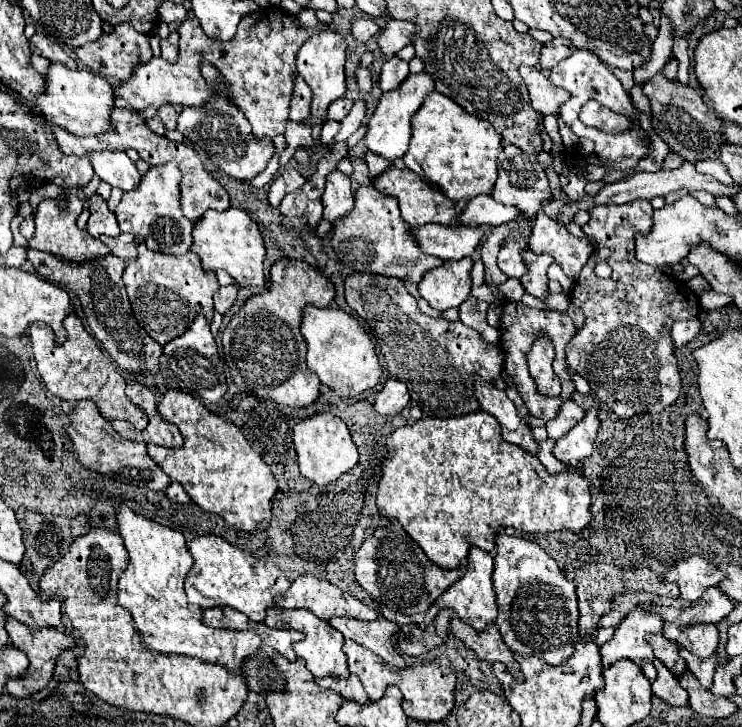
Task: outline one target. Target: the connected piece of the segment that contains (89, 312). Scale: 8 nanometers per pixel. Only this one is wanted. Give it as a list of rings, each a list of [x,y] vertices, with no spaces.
[[[28,248],[28,262],[36,268],[40,276],[78,296],[92,336],[100,342],[100,346],[110,354],[110,358],[118,364],[122,372],[128,372],[132,376],[160,372],[162,346],[156,344],[156,340],[152,340],[132,316],[132,308],[122,282],[122,272],[126,266],[124,260],[110,254],[86,264],[62,264],[56,256],[50,256],[48,252]]]

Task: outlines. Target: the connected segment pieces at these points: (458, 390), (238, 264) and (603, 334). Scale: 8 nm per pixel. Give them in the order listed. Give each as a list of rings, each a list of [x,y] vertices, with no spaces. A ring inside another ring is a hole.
[[[350,274],[346,278],[346,302],[370,326],[380,346],[384,366],[392,378],[408,386],[410,402],[418,406],[424,416],[452,418],[480,410],[474,394],[474,374],[486,382],[500,378],[504,354],[498,346],[484,342],[480,332],[462,322],[422,314],[406,286],[388,276]]]
[[[228,208],[224,212],[208,210],[200,222],[194,224],[194,244],[192,252],[196,252],[202,260],[204,270],[226,270],[240,286],[264,286],[264,240],[258,230],[258,224],[238,208]]]
[[[634,200],[634,202],[622,204],[622,206],[610,204],[610,206],[596,206],[596,208],[592,208],[592,210],[590,210],[590,222],[588,222],[586,226],[582,226],[582,230],[584,230],[584,234],[586,234],[588,238],[594,238],[594,240],[598,242],[598,256],[592,254],[592,258],[594,259],[589,259],[582,268],[580,276],[578,276],[578,284],[576,284],[574,290],[570,292],[570,302],[572,302],[574,306],[582,308],[582,312],[584,312],[584,316],[586,316],[586,322],[584,322],[584,328],[578,330],[576,336],[574,336],[574,338],[568,342],[568,346],[566,346],[566,364],[568,364],[568,368],[570,368],[572,372],[576,372],[576,374],[582,376],[584,380],[588,380],[590,390],[592,390],[592,396],[594,396],[596,400],[600,400],[604,406],[608,406],[618,418],[632,418],[634,414],[644,414],[644,412],[662,412],[664,408],[668,408],[670,404],[674,404],[674,402],[678,400],[680,390],[682,390],[682,382],[680,382],[680,374],[678,374],[678,366],[676,366],[676,356],[674,356],[674,352],[672,352],[674,348],[672,348],[672,340],[670,340],[670,328],[672,328],[672,324],[674,324],[676,320],[694,320],[694,318],[698,318],[698,314],[700,314],[700,302],[698,302],[696,292],[692,294],[692,292],[686,288],[684,282],[680,282],[680,280],[676,280],[676,278],[672,278],[672,276],[664,276],[662,270],[652,268],[652,266],[646,266],[646,264],[640,264],[640,262],[636,260],[636,256],[634,256],[634,234],[636,234],[636,232],[646,234],[646,232],[652,228],[652,212],[654,212],[654,210],[652,210],[652,206],[650,206],[648,200]],[[598,260],[602,260],[602,262],[606,262],[606,264],[612,266],[612,276],[610,276],[608,280],[596,276],[594,267]]]

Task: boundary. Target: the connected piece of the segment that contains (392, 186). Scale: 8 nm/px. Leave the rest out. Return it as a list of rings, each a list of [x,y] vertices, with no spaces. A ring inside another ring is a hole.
[[[390,166],[390,168],[384,170],[382,176],[374,178],[372,184],[374,184],[380,192],[386,192],[386,194],[398,198],[402,218],[404,218],[412,228],[418,228],[418,226],[430,224],[430,222],[436,222],[436,224],[442,224],[442,226],[460,226],[458,218],[460,218],[462,210],[464,210],[466,204],[468,204],[468,200],[448,200],[448,196],[444,196],[438,188],[432,188],[430,184],[426,184],[416,172],[412,172],[412,170],[408,170],[408,168],[398,170],[398,168]]]

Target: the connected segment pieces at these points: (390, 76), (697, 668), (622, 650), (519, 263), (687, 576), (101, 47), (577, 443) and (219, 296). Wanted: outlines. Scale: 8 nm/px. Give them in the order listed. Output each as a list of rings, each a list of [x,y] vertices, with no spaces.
[[[394,56],[382,66],[378,88],[382,92],[392,92],[406,80],[406,76],[408,76],[408,62]]]
[[[682,650],[680,656],[686,660],[688,670],[696,676],[696,680],[700,680],[702,688],[710,690],[710,686],[712,686],[712,676],[714,676],[714,670],[716,670],[716,666],[718,666],[718,656],[714,654],[714,656],[710,656],[708,660],[698,660],[696,656],[692,656],[692,654],[686,652],[686,650]]]
[[[644,608],[632,610],[622,624],[616,628],[614,636],[600,646],[600,656],[602,656],[602,666],[608,668],[610,664],[626,658],[634,660],[644,676],[654,682],[656,680],[656,668],[652,664],[654,652],[646,642],[648,634],[660,632],[662,630],[662,618],[650,614]]]
[[[516,238],[500,248],[498,254],[498,268],[508,276],[508,278],[520,278],[526,272],[526,264],[522,260],[522,250],[526,248],[528,240],[526,238]]]
[[[690,556],[674,564],[674,568],[668,570],[665,579],[678,584],[682,600],[696,602],[708,588],[720,584],[722,572],[718,572],[718,568],[702,556]]]
[[[118,24],[112,34],[102,34],[100,40],[94,40],[94,42],[88,42],[88,44],[76,48],[74,54],[86,68],[100,74],[108,82],[128,80],[128,76],[132,76],[132,68],[136,64],[144,64],[152,58],[148,36],[136,32],[130,24]]]
[[[588,410],[584,420],[576,424],[566,436],[562,436],[554,446],[554,456],[564,464],[576,464],[588,458],[594,450],[594,440],[598,432],[600,420],[596,410]]]
[[[220,286],[220,290],[214,294],[214,308],[220,312],[220,314],[226,314],[226,310],[234,304],[236,300],[236,292],[238,288],[236,286]]]

